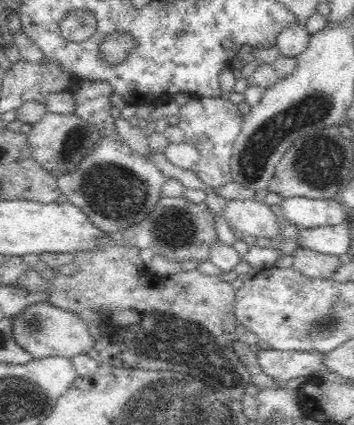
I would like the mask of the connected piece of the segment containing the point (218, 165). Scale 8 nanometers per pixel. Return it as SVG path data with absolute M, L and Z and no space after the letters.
M201 97L193 98L180 107L178 126L183 130L185 142L192 144L199 153L199 162L191 172L208 188L217 190L224 184L233 182L230 160L234 142L240 136L243 114L238 105L228 99Z

